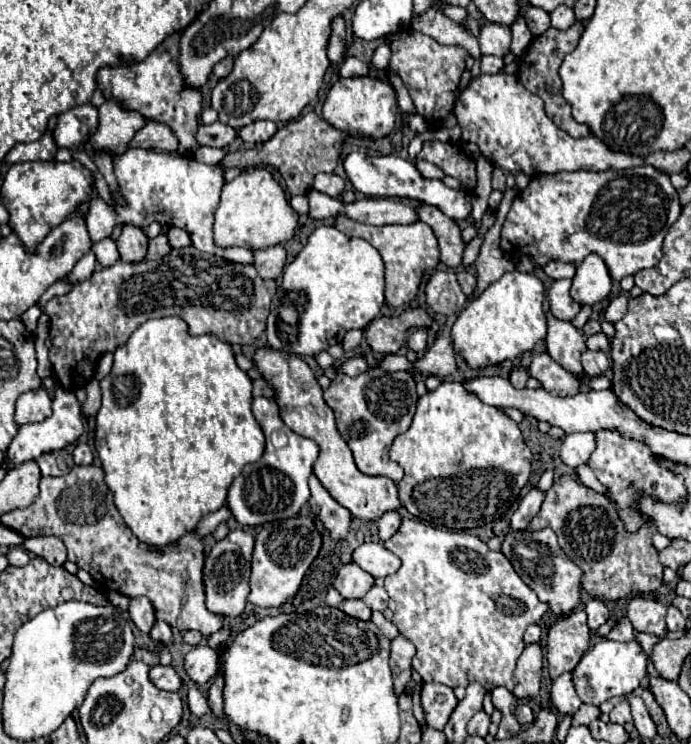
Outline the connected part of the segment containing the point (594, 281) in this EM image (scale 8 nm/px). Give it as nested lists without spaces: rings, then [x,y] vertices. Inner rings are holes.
[[[591,253],[583,259],[583,263],[577,267],[577,273],[573,277],[571,297],[581,305],[595,305],[601,299],[605,299],[611,291],[611,275],[607,271],[605,261]]]

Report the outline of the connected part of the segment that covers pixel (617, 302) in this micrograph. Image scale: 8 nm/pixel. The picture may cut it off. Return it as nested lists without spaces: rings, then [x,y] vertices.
[[[625,295],[615,297],[615,299],[609,303],[607,311],[605,311],[605,319],[607,319],[609,323],[615,323],[615,321],[619,321],[619,319],[625,315],[625,311],[627,311],[627,297],[625,297]]]

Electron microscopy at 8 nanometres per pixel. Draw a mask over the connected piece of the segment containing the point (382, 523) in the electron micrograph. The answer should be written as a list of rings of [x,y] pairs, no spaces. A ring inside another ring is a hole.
[[[389,511],[385,513],[377,525],[379,525],[379,537],[381,541],[387,541],[391,535],[395,535],[395,531],[399,531],[399,523],[403,521],[403,515],[399,511]]]

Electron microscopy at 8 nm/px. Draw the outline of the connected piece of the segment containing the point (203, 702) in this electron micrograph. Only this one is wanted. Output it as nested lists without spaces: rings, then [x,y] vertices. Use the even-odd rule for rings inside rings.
[[[187,683],[189,685],[189,695],[187,695],[187,705],[191,709],[193,715],[201,717],[209,711],[209,703],[207,703],[207,697],[201,693],[201,689],[195,685],[195,683]]]

